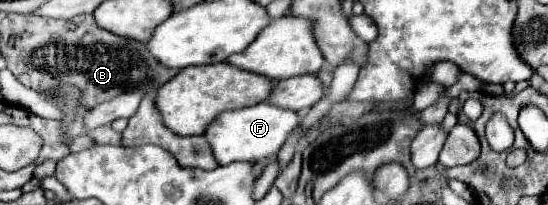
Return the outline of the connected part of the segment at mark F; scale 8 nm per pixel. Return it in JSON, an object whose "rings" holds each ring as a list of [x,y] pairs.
{"rings":[[[268,103],[224,111],[206,127],[206,141],[212,149],[214,159],[220,165],[228,165],[234,161],[264,161],[274,157],[284,145],[286,137],[298,127],[298,115],[288,109],[278,109]]]}

